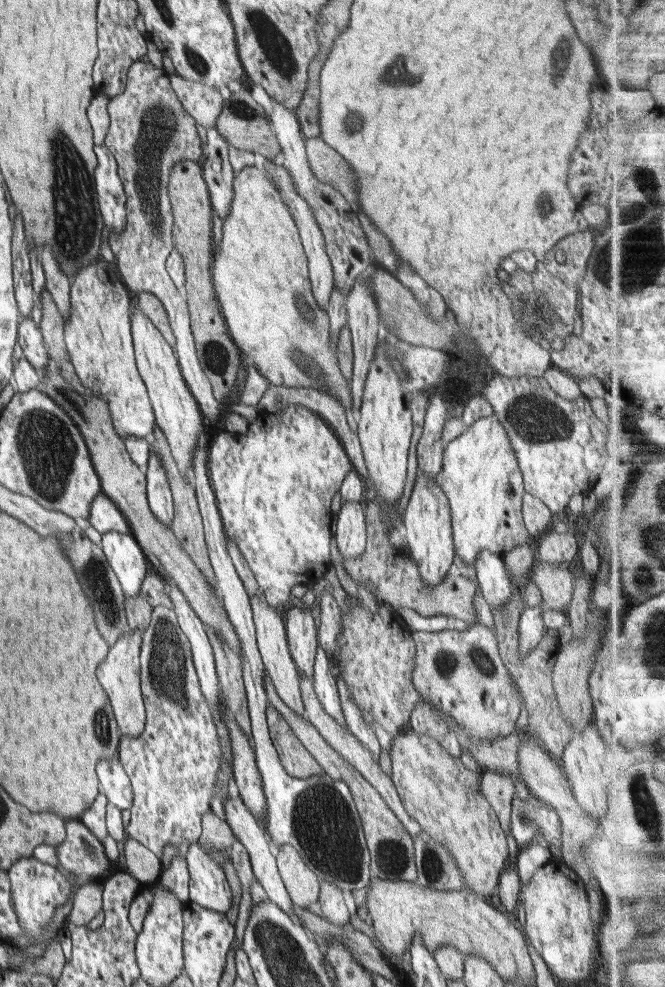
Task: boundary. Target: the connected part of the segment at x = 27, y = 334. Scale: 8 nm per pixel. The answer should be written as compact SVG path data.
M32 314L20 318L17 342L26 355L25 360L39 375L44 376L49 366L49 353L39 327L32 321Z

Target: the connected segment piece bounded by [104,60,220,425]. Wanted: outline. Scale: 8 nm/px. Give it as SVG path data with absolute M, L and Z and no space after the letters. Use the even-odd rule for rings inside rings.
M143 60L132 64L124 92L112 97L107 107L110 123L104 143L116 157L118 176L126 193L126 230L120 234L110 232L108 237L115 256L114 265L128 289L152 293L164 304L175 337L173 351L185 384L196 398L203 417L208 417L214 425L220 416L220 403L215 400L210 380L197 358L187 300L179 292L165 265L168 255L175 248L172 234L174 217L168 196L170 169L184 159L198 161L202 155L197 123L184 110L172 88L169 74Z

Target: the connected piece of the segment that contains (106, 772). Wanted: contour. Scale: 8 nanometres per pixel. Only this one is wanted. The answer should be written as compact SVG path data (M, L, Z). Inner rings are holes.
M118 755L108 760L100 760L96 765L99 778L99 792L107 801L122 812L133 806L133 788L130 778L122 766Z

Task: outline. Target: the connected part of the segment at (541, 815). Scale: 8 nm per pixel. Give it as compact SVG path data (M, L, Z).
M518 794L512 798L511 831L519 848L524 848L536 841L538 831L542 831L553 859L560 859L561 820L555 810L542 804L534 794L521 799Z

